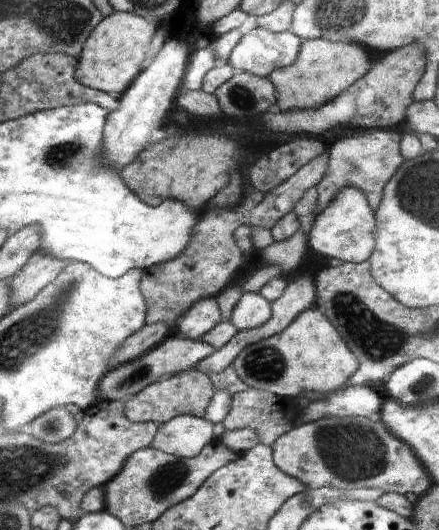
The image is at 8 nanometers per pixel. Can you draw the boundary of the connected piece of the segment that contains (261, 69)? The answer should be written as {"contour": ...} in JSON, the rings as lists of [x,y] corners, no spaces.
{"contour":[[[259,25],[243,34],[227,62],[235,71],[268,78],[275,69],[293,65],[301,46],[302,39],[293,32],[272,32]]]}

